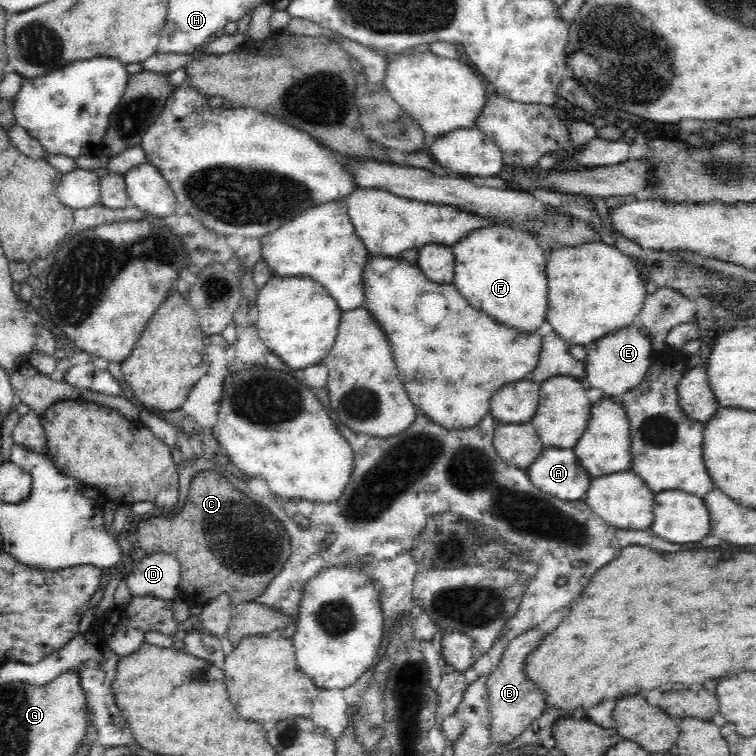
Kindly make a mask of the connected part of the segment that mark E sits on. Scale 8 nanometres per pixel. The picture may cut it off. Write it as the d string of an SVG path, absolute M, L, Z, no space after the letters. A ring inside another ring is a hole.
M637 323L627 326L626 330L606 335L606 338L585 347L584 377L591 388L602 391L604 399L623 396L642 382L655 352L651 348L651 339L641 327Z

